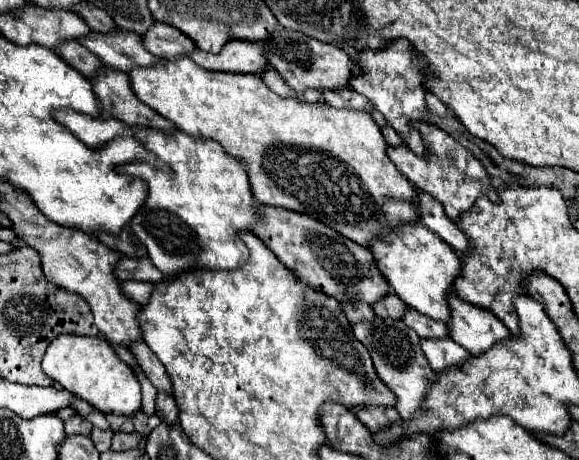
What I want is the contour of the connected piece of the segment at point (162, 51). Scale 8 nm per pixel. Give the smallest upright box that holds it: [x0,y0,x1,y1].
[142,22,198,62]

